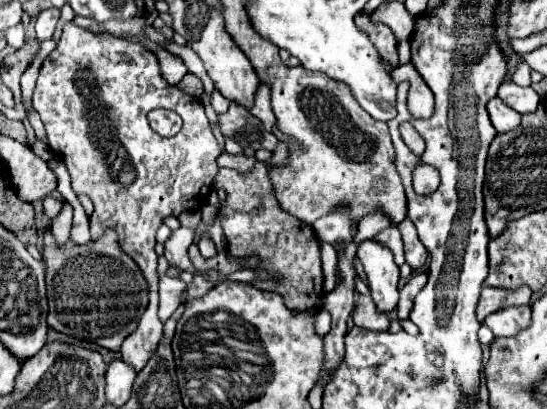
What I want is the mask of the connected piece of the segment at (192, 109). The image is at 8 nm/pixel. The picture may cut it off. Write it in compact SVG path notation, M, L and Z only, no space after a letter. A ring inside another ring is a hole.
M73 22L65 24L57 48L43 60L33 92L33 108L39 112L45 124L51 150L63 158L71 174L73 190L87 194L95 204L95 212L91 216L91 238L101 238L107 228L115 230L123 252L127 252L139 264L149 282L149 306L143 312L137 330L127 336L121 346L125 364L133 366L133 370L139 372L153 356L163 336L163 324L157 316L159 276L157 254L153 250L155 232L163 224L165 216L179 216L185 210L193 210L193 204L195 210L203 206L201 202L207 198L213 186L213 178L219 170L217 158L223 154L223 148L209 128L209 120L205 116L201 100L181 92L175 86L169 86L161 78L159 62L151 52L121 38L91 34L89 30L83 30ZM153 108L175 110L183 118L183 128L179 130L179 134L161 138L157 132L153 132L147 122L147 112Z

